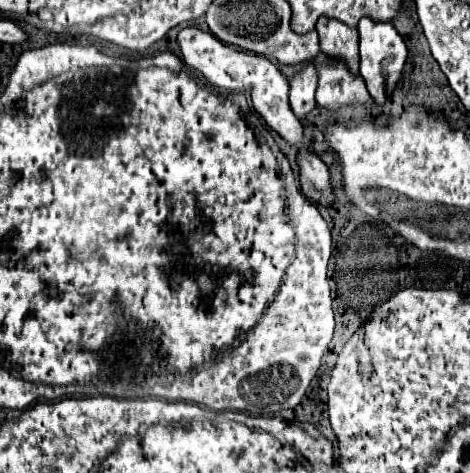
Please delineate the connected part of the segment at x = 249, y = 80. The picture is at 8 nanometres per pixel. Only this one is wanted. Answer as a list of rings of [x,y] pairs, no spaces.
[[[183,28],[177,36],[177,42],[181,46],[183,62],[187,66],[199,70],[213,86],[227,88],[227,90],[247,90],[263,120],[275,132],[279,132],[279,136],[283,136],[289,144],[301,144],[303,126],[289,106],[289,98],[287,98],[289,82],[275,64],[271,64],[261,54],[255,52],[245,54],[233,46],[227,46],[221,40],[217,40],[211,32],[203,32],[199,28]]]

